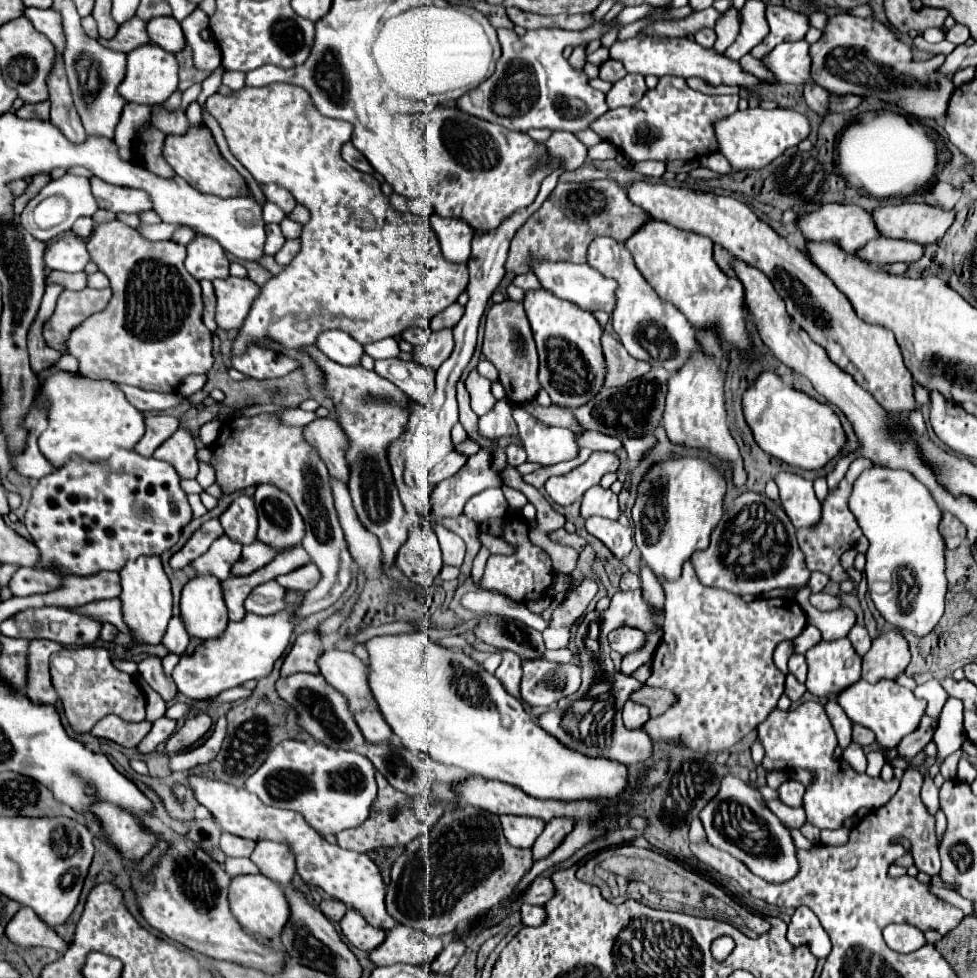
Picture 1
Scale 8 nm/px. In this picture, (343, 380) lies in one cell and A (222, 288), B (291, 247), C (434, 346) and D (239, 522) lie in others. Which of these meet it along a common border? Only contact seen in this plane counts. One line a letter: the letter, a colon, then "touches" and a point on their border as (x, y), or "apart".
A: apart
B: apart
C: apart
D: apart

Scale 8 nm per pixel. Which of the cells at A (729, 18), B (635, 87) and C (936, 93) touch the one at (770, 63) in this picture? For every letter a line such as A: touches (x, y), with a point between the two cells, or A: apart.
A: apart
B: apart
C: touches (809, 64)

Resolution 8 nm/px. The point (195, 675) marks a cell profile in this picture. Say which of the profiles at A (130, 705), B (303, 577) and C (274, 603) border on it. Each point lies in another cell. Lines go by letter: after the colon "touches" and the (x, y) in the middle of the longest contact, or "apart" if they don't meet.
A: apart
B: touches (296, 589)
C: touches (271, 613)

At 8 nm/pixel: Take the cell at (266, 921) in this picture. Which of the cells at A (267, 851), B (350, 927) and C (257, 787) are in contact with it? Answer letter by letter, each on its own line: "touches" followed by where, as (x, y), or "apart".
A: touches (271, 879)
B: apart
C: apart

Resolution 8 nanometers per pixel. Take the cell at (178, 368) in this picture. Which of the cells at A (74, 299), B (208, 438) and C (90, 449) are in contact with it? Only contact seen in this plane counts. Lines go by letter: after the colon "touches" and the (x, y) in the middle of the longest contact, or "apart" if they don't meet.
A: touches (88, 317)
B: apart
C: touches (99, 378)

